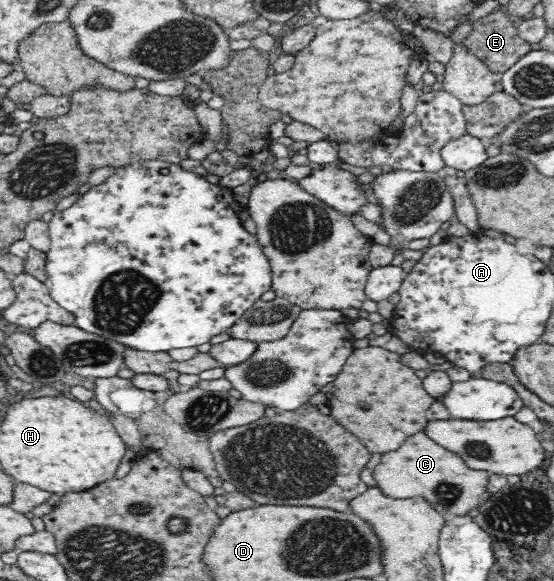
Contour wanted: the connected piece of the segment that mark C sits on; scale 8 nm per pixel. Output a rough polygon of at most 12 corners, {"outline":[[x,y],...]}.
{"outline":[[422,431],[372,470],[384,496],[445,519],[483,501],[489,474]]}

